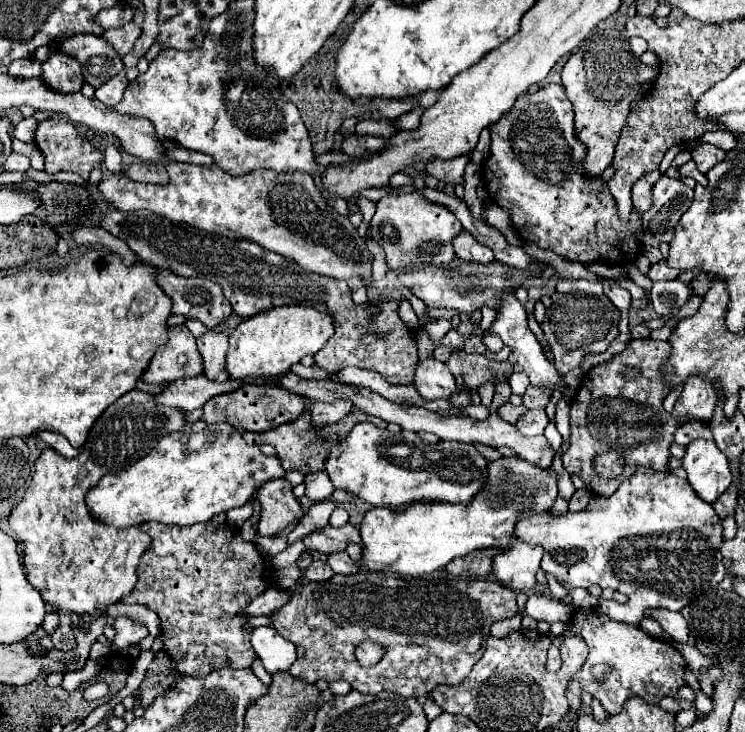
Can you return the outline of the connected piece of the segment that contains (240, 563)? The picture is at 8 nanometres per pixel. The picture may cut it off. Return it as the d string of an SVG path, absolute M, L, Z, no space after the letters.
M226 514L214 516L204 524L194 524L188 528L156 522L142 524L140 528L150 534L152 544L140 558L138 582L134 590L122 602L142 604L158 614L164 652L174 660L172 670L188 676L206 676L222 666L250 668L256 652L250 646L252 628L248 626L244 608L270 586L270 560L264 560L256 544L244 540L240 530L226 522Z

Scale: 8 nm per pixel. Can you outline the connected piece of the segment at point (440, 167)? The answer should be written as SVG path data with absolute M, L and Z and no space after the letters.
M460 156L460 158L452 158L452 160L442 160L436 158L432 162L426 164L426 172L434 178L438 178L440 182L452 182L452 184L462 184L464 182L464 168L468 164L470 156Z

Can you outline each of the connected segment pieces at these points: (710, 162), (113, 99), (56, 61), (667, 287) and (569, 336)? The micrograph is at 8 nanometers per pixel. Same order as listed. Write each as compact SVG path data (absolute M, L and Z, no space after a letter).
M700 144L700 148L696 148L696 152L692 152L692 160L696 162L696 166L702 174L706 174L710 168L714 168L724 158L726 158L726 152L714 144Z
M120 72L112 76L110 80L106 80L100 88L96 88L96 98L100 98L106 106L116 106L124 96L126 86L128 86L126 72Z
M54 52L42 64L42 80L56 92L78 92L84 84L80 62L64 52Z
M680 280L654 281L650 298L656 316L666 318L676 314L692 296L692 290L686 282Z
M554 292L552 306L546 310L546 320L542 330L546 340L550 342L554 354L554 368L558 374L566 374L576 368L582 358L590 352L604 352L610 342L618 336L618 322L620 310L608 300L608 296L590 296L582 292Z

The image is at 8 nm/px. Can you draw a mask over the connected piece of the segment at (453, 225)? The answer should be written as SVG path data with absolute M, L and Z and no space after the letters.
M418 192L408 194L390 194L376 204L376 214L370 224L372 240L376 240L384 252L390 270L404 270L416 266L444 266L454 258L452 238L460 234L462 224L456 220L456 214L442 204L426 200Z

